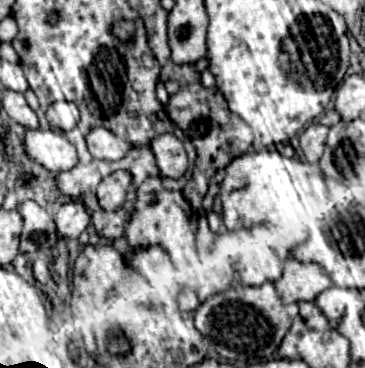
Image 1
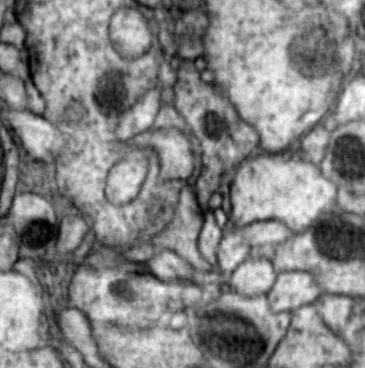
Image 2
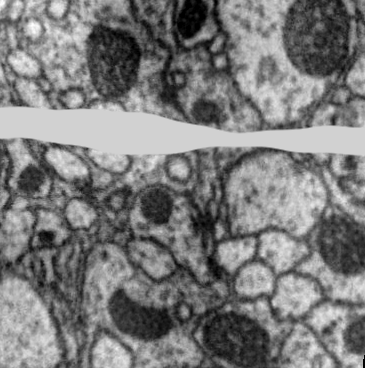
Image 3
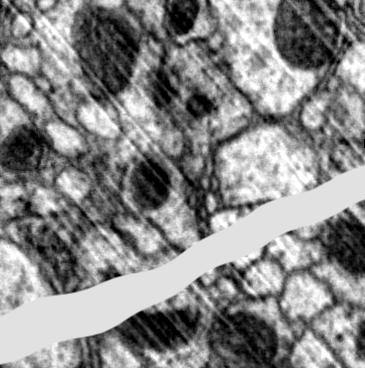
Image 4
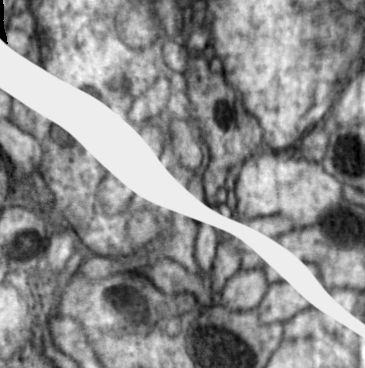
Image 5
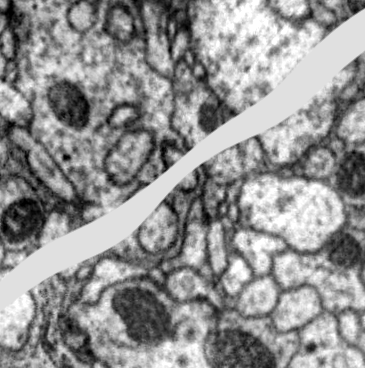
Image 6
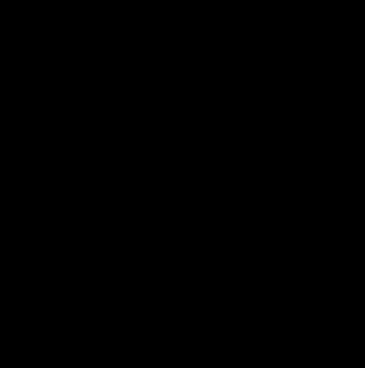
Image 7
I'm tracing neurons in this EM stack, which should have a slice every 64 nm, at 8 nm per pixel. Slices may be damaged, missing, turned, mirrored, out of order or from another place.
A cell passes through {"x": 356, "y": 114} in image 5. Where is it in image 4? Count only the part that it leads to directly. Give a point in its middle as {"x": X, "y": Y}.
{"x": 361, "y": 65}

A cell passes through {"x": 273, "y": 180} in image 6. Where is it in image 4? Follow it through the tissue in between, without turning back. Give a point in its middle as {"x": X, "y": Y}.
{"x": 268, "y": 164}

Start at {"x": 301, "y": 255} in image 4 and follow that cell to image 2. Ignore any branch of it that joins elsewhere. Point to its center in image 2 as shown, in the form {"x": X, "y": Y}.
{"x": 265, "y": 236}

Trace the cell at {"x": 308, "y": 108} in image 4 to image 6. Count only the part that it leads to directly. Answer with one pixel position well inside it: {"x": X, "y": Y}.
{"x": 320, "y": 163}

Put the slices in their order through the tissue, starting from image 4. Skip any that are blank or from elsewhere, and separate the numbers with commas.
4, 3, 1, 2, 5, 6

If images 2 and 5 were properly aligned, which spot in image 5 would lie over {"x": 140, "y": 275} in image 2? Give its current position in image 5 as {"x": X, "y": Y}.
{"x": 135, "y": 281}

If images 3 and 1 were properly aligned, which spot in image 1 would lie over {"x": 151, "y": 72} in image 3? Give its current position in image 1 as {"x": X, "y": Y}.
{"x": 144, "y": 86}

